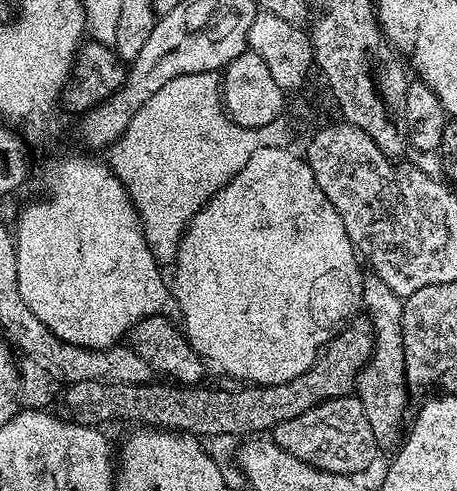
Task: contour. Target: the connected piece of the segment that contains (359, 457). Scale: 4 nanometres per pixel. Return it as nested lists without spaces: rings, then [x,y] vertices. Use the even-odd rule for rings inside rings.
[[[353,394],[329,399],[308,409],[308,413],[300,413],[300,417],[292,417],[292,421],[284,421],[274,428],[272,438],[284,453],[300,457],[300,461],[318,471],[341,475],[362,473],[358,471],[364,470],[380,451],[376,437],[372,437],[372,425],[368,425],[368,417],[364,417],[364,405]]]

